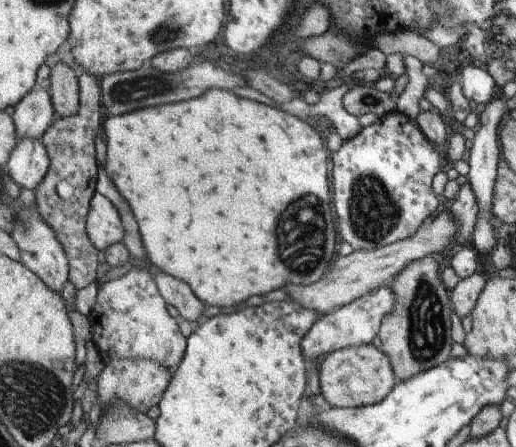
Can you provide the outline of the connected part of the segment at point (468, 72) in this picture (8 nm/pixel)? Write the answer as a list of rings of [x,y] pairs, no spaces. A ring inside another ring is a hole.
[[[467,66],[460,70],[460,79],[464,96],[474,100],[479,107],[485,106],[488,102],[496,100],[496,96],[500,96],[500,92],[496,90],[496,81],[491,74],[488,74],[488,70]]]

